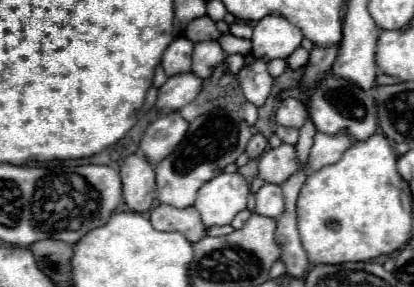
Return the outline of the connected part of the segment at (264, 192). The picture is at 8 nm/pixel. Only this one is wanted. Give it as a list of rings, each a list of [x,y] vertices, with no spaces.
[[[264,183],[256,193],[256,213],[266,217],[280,217],[284,213],[284,195],[280,185]]]

